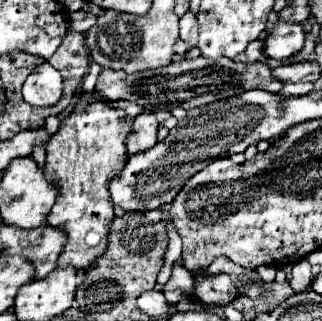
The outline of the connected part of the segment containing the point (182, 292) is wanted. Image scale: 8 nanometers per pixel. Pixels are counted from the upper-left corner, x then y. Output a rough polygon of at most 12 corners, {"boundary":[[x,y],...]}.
{"boundary":[[176,264],[164,286],[168,304],[194,294],[192,274]]}

